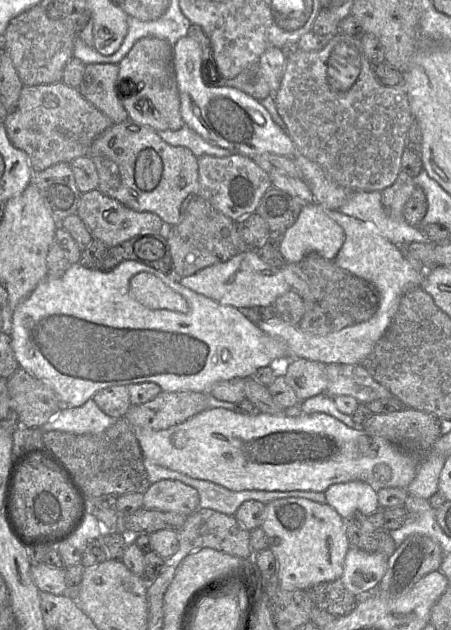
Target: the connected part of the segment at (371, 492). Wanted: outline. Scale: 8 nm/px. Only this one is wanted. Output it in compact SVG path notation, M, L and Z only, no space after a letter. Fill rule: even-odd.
M350 481L346 483L333 484L324 492L326 502L343 518L348 519L355 514L369 516L376 512L379 507L377 491L370 485L360 481Z

